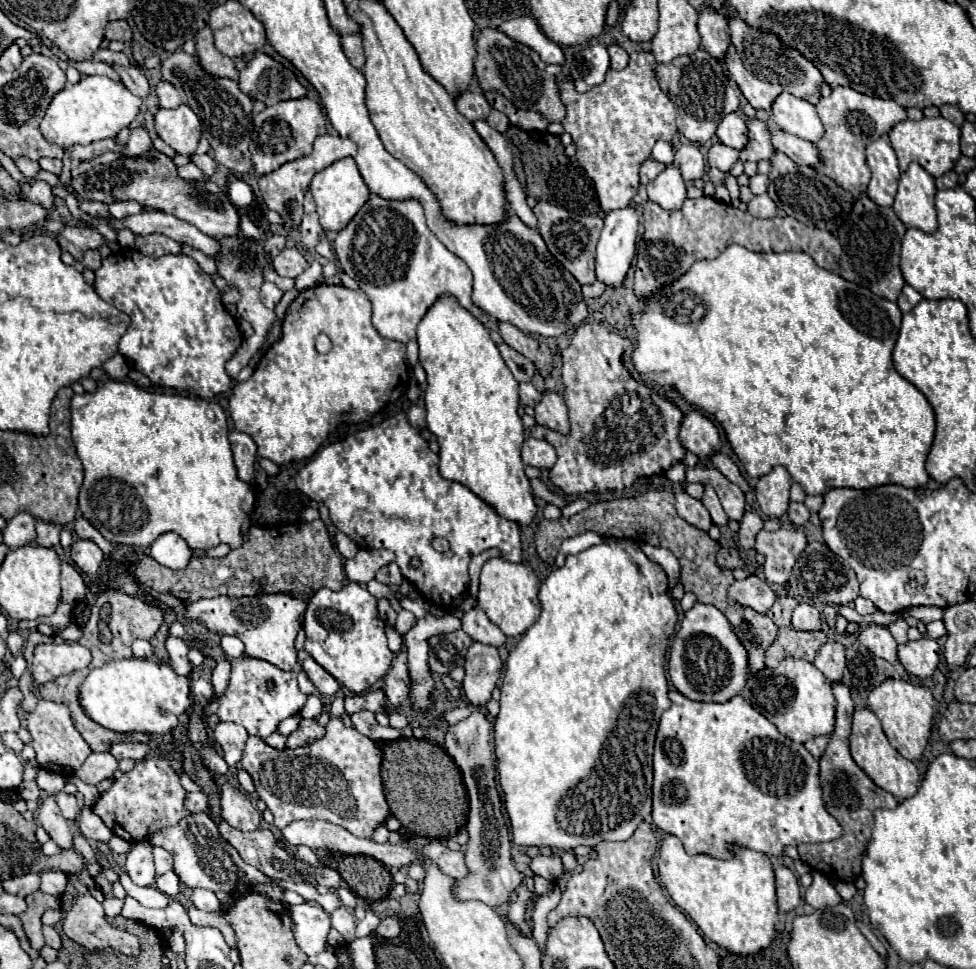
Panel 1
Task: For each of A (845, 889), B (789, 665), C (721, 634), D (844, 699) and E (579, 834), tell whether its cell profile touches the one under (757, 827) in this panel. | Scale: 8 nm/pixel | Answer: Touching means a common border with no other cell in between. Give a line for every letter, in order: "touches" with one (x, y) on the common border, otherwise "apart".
A: apart
B: touches (769, 721)
C: touches (701, 701)
D: touches (827, 811)
E: touches (653, 748)

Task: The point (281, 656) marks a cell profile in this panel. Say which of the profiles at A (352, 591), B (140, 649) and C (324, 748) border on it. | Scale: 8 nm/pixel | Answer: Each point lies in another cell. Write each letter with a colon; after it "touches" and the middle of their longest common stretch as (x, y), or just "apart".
A: touches (304, 613)
B: apart
C: apart

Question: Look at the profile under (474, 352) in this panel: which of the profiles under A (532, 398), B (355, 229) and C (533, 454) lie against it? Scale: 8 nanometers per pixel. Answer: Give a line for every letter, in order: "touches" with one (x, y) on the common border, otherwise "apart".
A: touches (518, 393)
B: touches (460, 304)
C: touches (520, 452)

